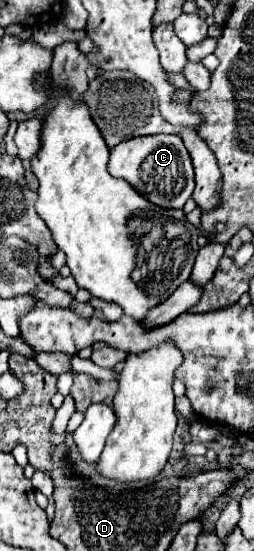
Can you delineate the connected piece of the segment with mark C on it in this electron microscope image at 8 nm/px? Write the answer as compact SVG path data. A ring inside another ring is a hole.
M151 135L121 141L111 149L109 173L125 179L137 193L163 209L183 209L195 187L193 165L179 135Z

